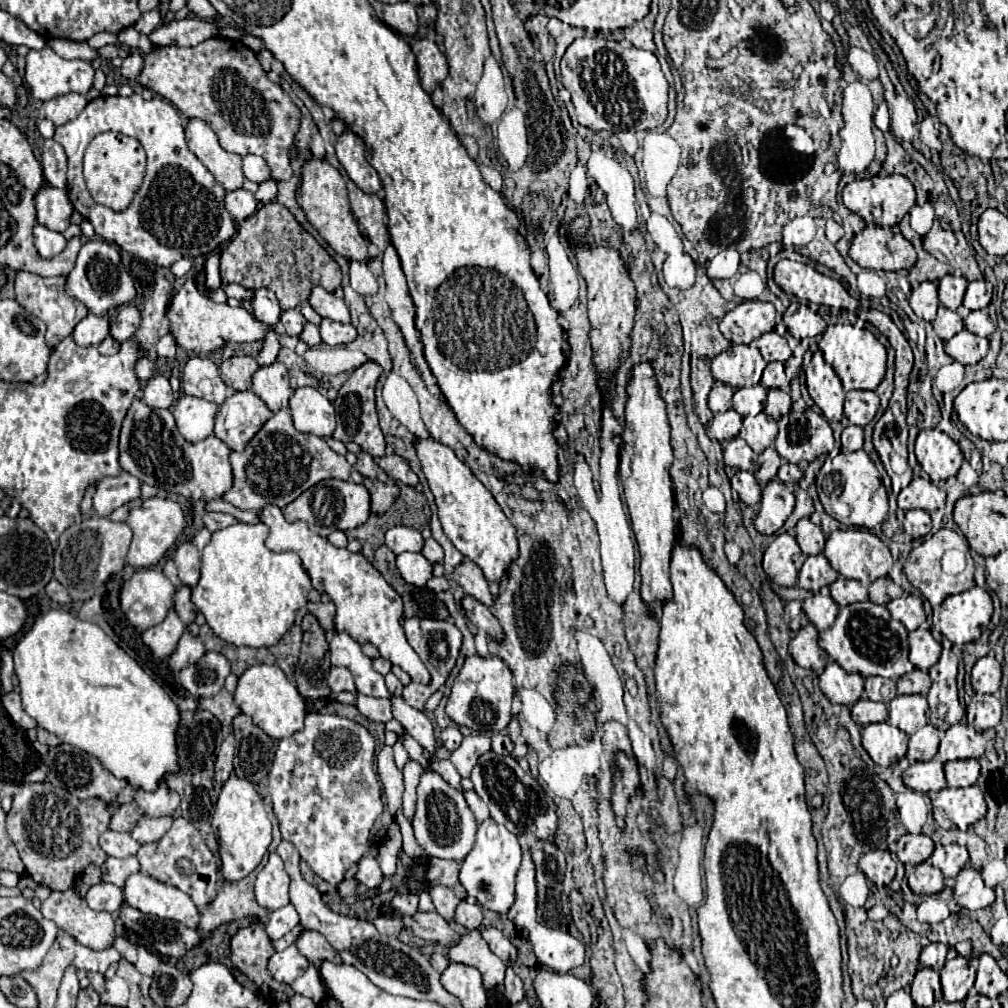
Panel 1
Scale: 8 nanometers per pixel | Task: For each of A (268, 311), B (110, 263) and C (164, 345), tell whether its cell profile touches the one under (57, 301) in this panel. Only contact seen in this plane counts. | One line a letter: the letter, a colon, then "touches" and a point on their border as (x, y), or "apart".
A: apart
B: touches (74, 297)
C: apart

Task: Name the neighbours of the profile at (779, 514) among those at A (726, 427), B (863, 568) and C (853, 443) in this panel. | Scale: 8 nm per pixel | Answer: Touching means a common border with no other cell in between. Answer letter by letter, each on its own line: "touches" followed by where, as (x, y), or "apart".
A: apart
B: apart
C: apart

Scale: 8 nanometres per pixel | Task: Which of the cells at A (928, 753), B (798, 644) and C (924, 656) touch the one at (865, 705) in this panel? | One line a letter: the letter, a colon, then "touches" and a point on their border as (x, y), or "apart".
A: apart
B: apart
C: apart

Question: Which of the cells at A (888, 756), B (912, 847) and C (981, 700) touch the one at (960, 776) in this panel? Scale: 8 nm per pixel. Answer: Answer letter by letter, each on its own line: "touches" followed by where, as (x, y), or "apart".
A: apart
B: apart
C: apart

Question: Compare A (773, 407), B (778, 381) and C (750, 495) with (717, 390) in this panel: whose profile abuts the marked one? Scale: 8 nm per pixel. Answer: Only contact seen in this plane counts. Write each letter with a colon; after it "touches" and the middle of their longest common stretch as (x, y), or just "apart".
A: apart
B: apart
C: apart

